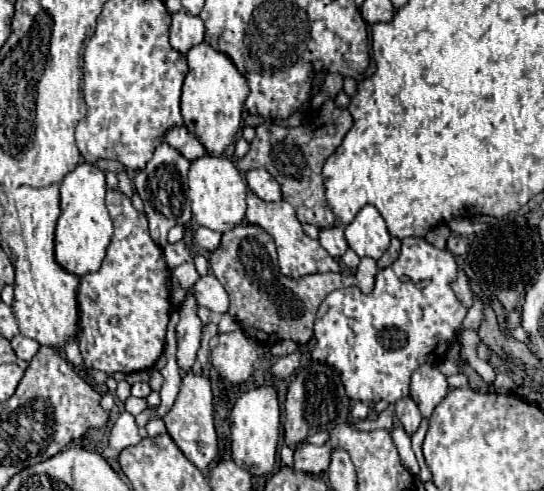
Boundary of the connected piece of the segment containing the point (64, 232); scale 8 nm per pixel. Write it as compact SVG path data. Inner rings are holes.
M91 163L77 165L61 183L61 215L55 231L55 261L73 275L87 275L101 267L113 235L113 223L105 209L105 173Z

